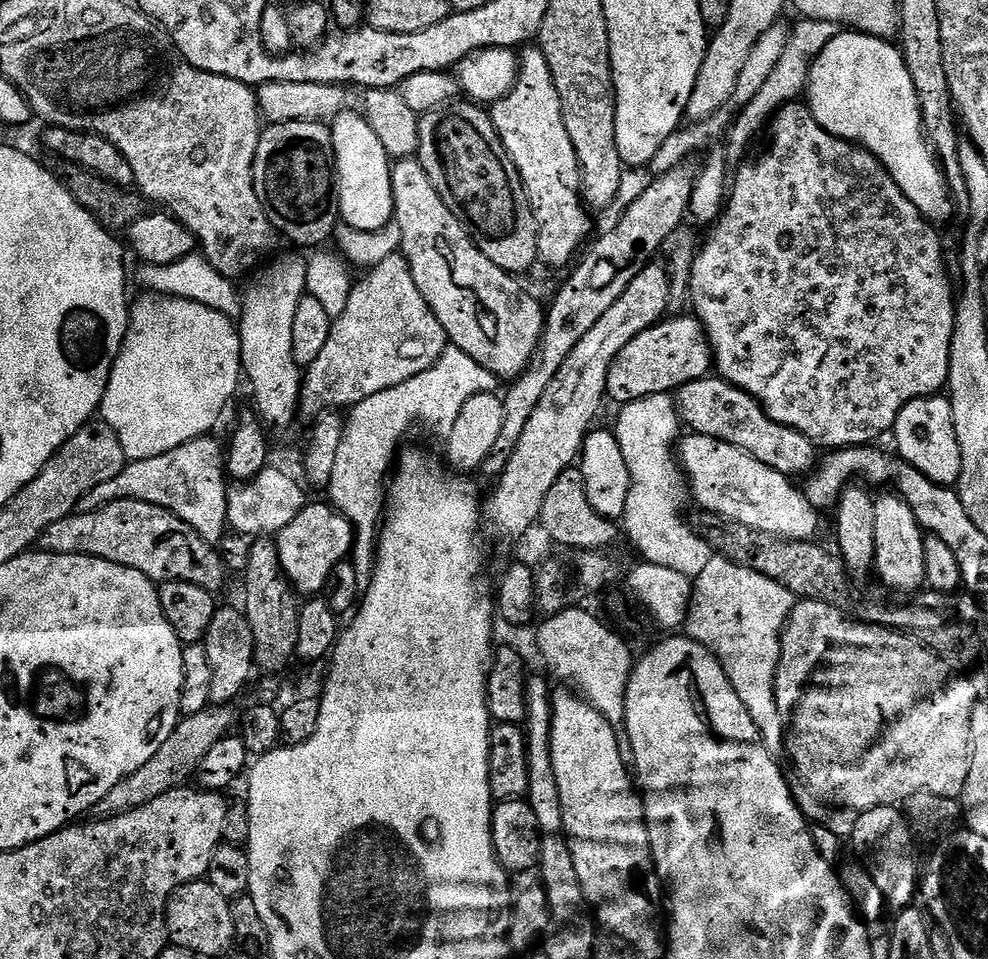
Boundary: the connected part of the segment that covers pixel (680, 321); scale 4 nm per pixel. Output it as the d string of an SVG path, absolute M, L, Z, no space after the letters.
M695 315L676 316L673 320L664 318L652 328L642 330L610 364L610 374L606 378L607 399L623 406L650 398L654 394L675 393L686 382L701 380L714 368L712 348L708 345L708 333L700 325Z

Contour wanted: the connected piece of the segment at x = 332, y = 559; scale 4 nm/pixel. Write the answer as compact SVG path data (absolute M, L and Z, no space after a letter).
M305 503L302 514L298 514L298 518L290 522L290 526L283 528L274 537L284 577L304 598L319 597L326 586L326 578L330 578L330 570L345 563L352 551L352 523L341 512L336 511L331 503L323 503Z

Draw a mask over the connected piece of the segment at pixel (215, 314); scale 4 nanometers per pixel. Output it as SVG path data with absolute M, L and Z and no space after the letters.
M154 291L142 295L131 301L126 338L112 367L99 411L103 423L118 434L129 462L158 458L158 454L178 450L178 446L209 435L224 407L231 402L236 387L242 384L240 329L231 315L182 297Z

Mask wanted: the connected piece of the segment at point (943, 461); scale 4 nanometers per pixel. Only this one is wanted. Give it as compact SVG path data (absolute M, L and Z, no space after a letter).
M947 395L923 396L910 402L898 414L894 437L899 459L914 466L926 478L936 484L952 486L962 474L962 454L958 450L958 438L954 434L954 410Z

